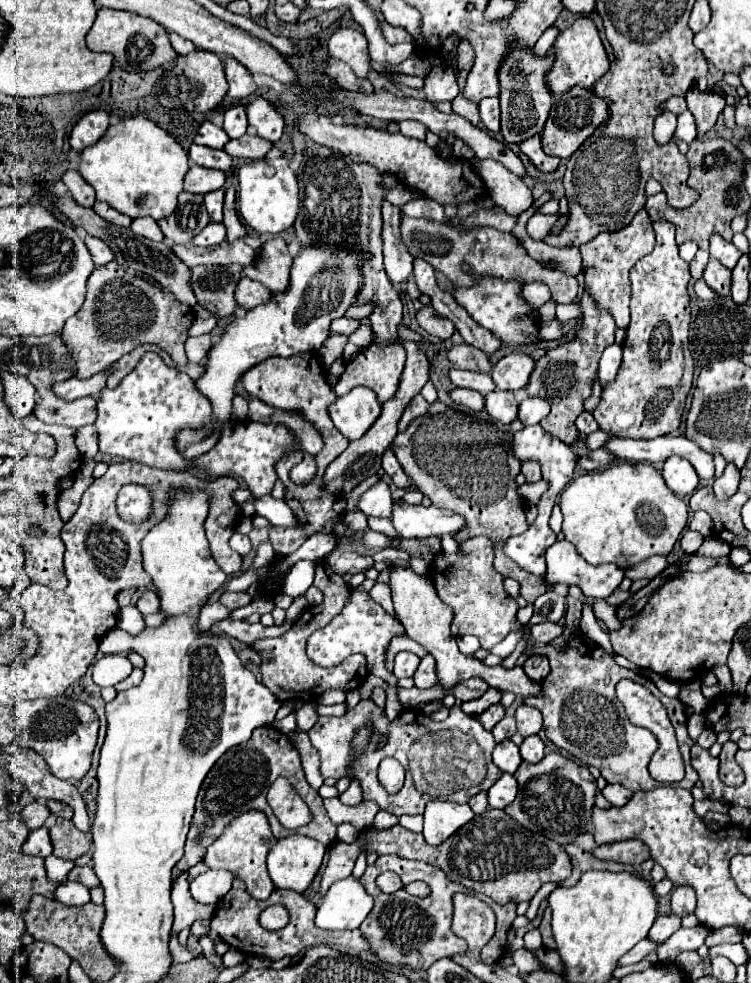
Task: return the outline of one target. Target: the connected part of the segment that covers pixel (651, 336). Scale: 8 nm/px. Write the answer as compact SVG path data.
M666 220L654 222L654 232L656 232L656 248L640 258L632 272L632 302L630 302L630 312L632 320L626 328L626 338L622 342L624 358L622 366L618 370L616 380L606 384L602 388L602 398L596 410L592 412L600 430L618 436L618 438L634 438L634 440L652 440L658 436L672 434L678 430L682 412L684 412L684 402L686 394L690 392L692 386L692 370L694 370L694 360L688 354L688 324L690 324L690 298L688 298L688 282L690 282L690 270L688 262L684 262L678 256L678 244L674 240L674 226Z

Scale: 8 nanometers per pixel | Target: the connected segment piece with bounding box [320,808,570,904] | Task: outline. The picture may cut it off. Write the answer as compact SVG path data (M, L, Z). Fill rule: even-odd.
M490 808L484 814L474 816L466 826L462 826L454 836L450 836L440 846L426 844L422 834L414 834L402 826L394 826L384 832L366 830L352 844L344 844L344 842L332 844L328 852L328 864L322 874L320 896L324 896L336 880L348 878L352 874L354 862L364 846L368 852L398 854L402 858L436 864L448 874L450 880L462 882L462 886L482 892L498 904L530 902L542 884L560 882L570 876L570 860L560 844L556 844L554 840L542 834L530 832L528 828L522 828L504 810Z

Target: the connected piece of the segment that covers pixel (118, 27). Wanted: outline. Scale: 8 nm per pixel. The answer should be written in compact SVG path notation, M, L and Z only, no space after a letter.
M100 8L98 18L86 36L86 42L94 52L110 52L116 64L128 72L142 72L142 70L152 70L158 66L174 64L178 58L178 54L170 46L168 32L158 22L142 18L126 10Z

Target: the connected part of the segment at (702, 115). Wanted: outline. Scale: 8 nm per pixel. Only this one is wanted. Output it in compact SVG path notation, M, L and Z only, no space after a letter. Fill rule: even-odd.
M690 88L686 92L686 104L688 104L688 110L696 118L698 134L708 132L716 124L716 118L722 114L722 110L726 106L724 96L720 96L716 92L700 92L696 88Z

